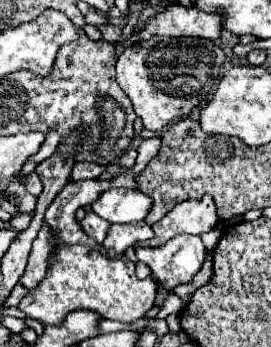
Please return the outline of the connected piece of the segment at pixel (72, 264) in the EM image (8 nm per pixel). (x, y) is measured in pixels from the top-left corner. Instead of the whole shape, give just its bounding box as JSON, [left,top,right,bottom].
[18,173,158,325]

